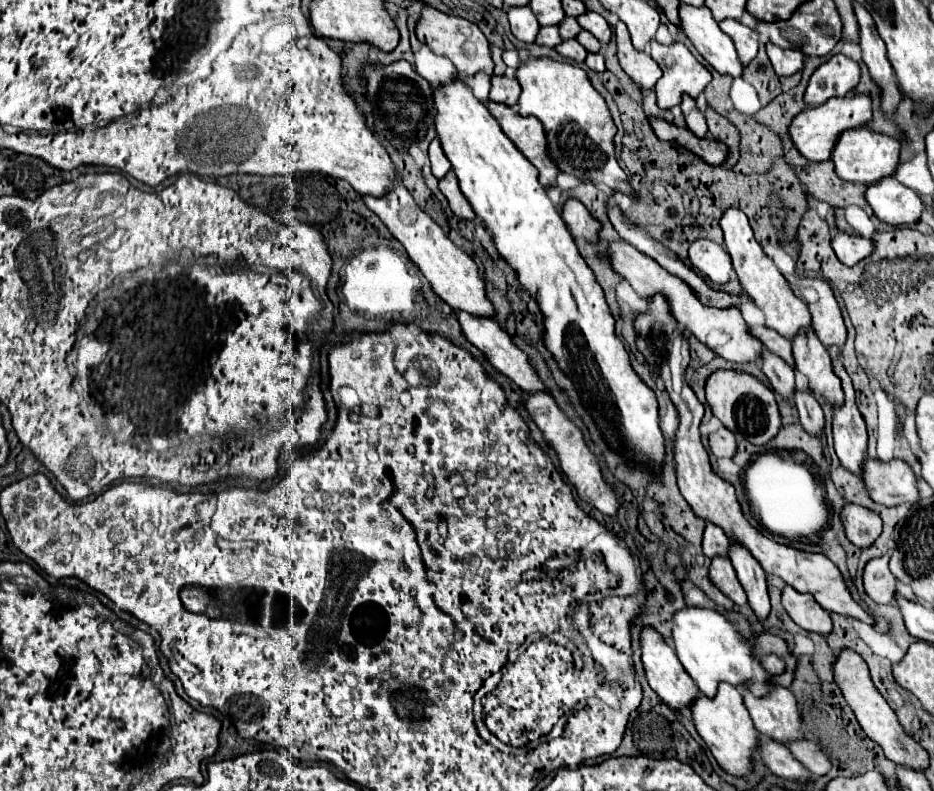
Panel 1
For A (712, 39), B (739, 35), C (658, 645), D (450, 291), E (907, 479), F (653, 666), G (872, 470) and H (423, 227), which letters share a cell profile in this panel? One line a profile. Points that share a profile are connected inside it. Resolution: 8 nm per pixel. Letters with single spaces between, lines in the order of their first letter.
A
B
C F
D H
E G

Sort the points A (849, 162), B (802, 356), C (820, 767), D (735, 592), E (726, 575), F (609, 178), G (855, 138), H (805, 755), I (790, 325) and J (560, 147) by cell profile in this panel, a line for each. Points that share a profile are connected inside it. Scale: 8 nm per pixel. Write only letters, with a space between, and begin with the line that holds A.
A G
B
C H
D E
F J
I

